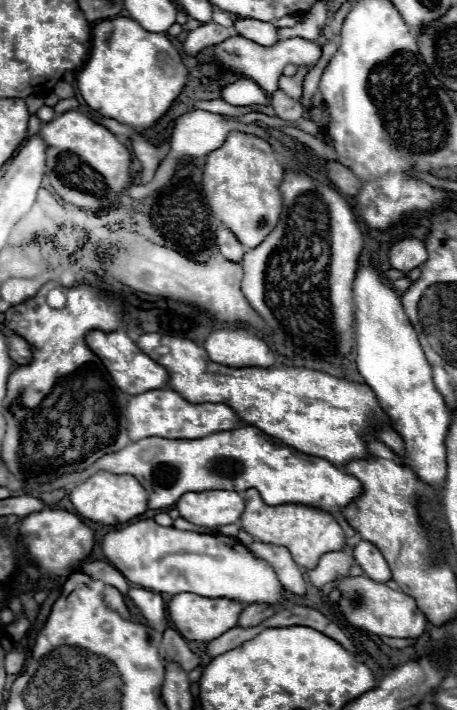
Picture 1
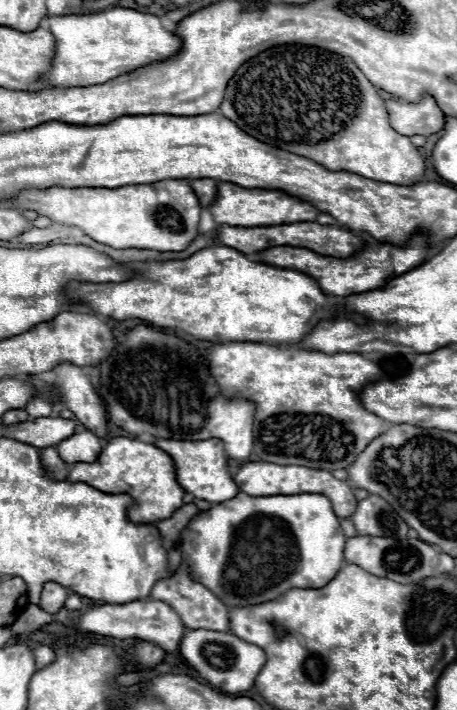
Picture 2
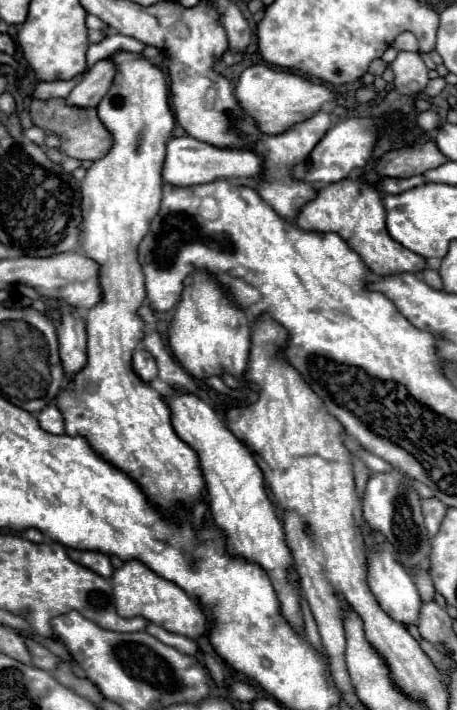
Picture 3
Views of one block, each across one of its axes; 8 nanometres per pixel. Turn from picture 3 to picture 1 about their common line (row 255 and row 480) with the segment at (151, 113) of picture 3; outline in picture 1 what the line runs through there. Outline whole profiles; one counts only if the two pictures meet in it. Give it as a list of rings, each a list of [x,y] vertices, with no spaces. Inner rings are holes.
[[[96,472],[82,484],[74,486],[70,492],[70,500],[82,518],[88,518],[100,524],[128,522],[144,514],[148,508],[148,492],[144,490],[144,486],[134,476],[112,474],[112,472]]]

